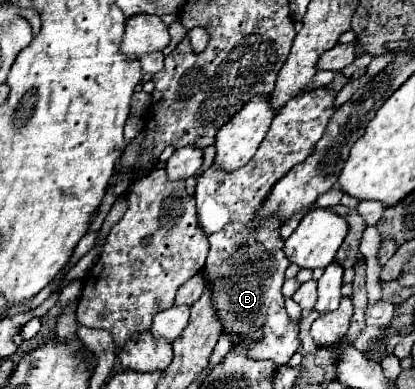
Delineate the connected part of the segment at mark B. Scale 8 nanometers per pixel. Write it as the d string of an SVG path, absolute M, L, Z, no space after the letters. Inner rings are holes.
M316 89L292 99L284 109L278 111L256 155L244 167L232 173L210 167L196 185L194 199L198 207L198 225L204 229L210 241L206 271L214 287L214 307L218 309L224 331L258 341L248 349L248 357L252 359L272 359L276 365L284 365L298 349L300 329L298 323L288 317L280 291L284 271L290 265L282 251L284 241L280 239L280 223L264 221L256 229L252 219L272 185L294 165L304 161L308 153L312 153L328 119L334 113L334 97L336 93ZM240 245L246 245L244 253L238 251Z

